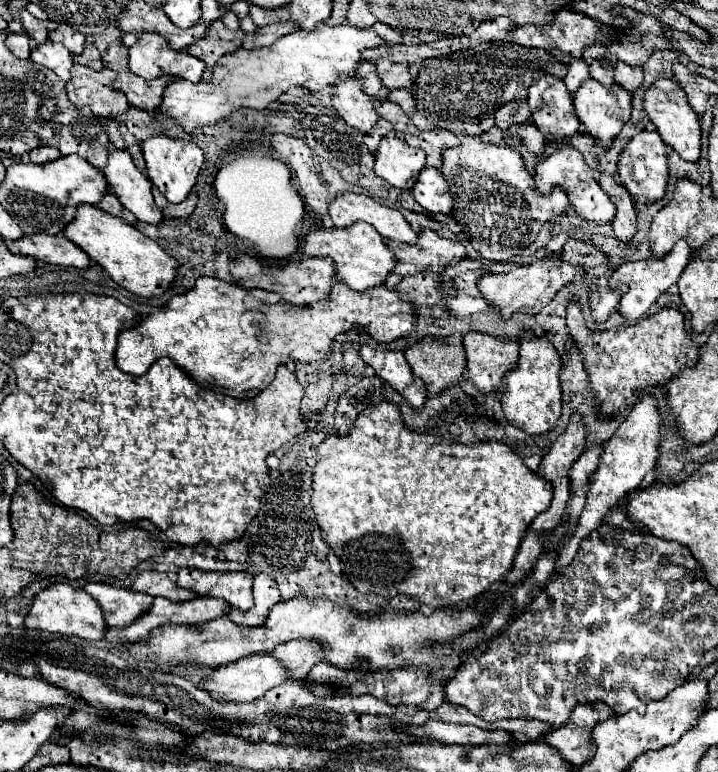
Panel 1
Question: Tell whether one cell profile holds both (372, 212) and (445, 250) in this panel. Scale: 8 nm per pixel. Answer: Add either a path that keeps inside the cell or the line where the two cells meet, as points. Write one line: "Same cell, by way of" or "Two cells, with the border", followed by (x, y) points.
Two cells, with the border (386, 240), (392, 239), (401, 243), (417, 244), (417, 230)

